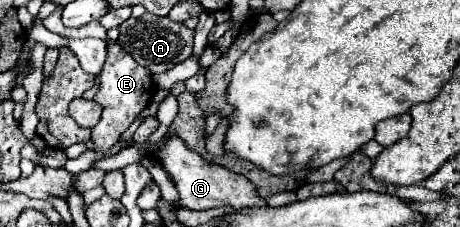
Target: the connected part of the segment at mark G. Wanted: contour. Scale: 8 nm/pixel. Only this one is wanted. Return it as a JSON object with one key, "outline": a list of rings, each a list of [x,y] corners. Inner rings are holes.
{"outline":[[[170,137],[166,141],[166,145],[160,149],[158,153],[162,167],[168,171],[168,175],[174,179],[176,189],[180,191],[180,205],[188,207],[188,209],[212,209],[212,207],[234,207],[234,209],[242,209],[242,207],[262,207],[266,205],[266,201],[256,193],[254,185],[250,181],[246,181],[246,177],[232,173],[220,165],[214,163],[206,163],[202,157],[198,157],[194,151],[186,149],[186,145],[182,145],[182,141],[178,141],[178,137]]]}

